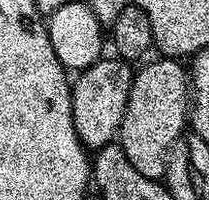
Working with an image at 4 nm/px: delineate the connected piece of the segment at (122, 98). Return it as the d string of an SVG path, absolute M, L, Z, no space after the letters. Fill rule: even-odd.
M100 57L95 63L86 64L71 83L71 116L80 143L88 149L98 149L116 142L121 121L125 117L125 105L129 101L129 89L133 67L118 57Z

